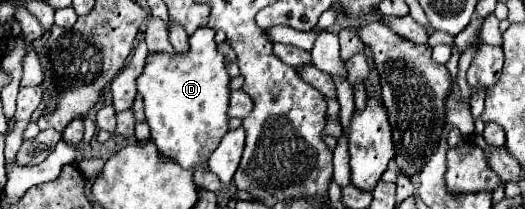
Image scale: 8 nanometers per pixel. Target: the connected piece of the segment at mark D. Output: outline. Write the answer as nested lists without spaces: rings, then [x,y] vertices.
[[[203,27],[189,37],[191,51],[187,55],[149,55],[147,67],[137,79],[137,89],[145,101],[145,117],[151,127],[151,141],[165,157],[177,161],[183,169],[193,167],[197,187],[215,193],[219,191],[221,181],[211,171],[203,171],[199,163],[209,159],[213,149],[217,149],[223,135],[229,131],[227,105],[231,91],[227,87],[229,75],[225,61],[217,53],[213,37],[215,31]]]

